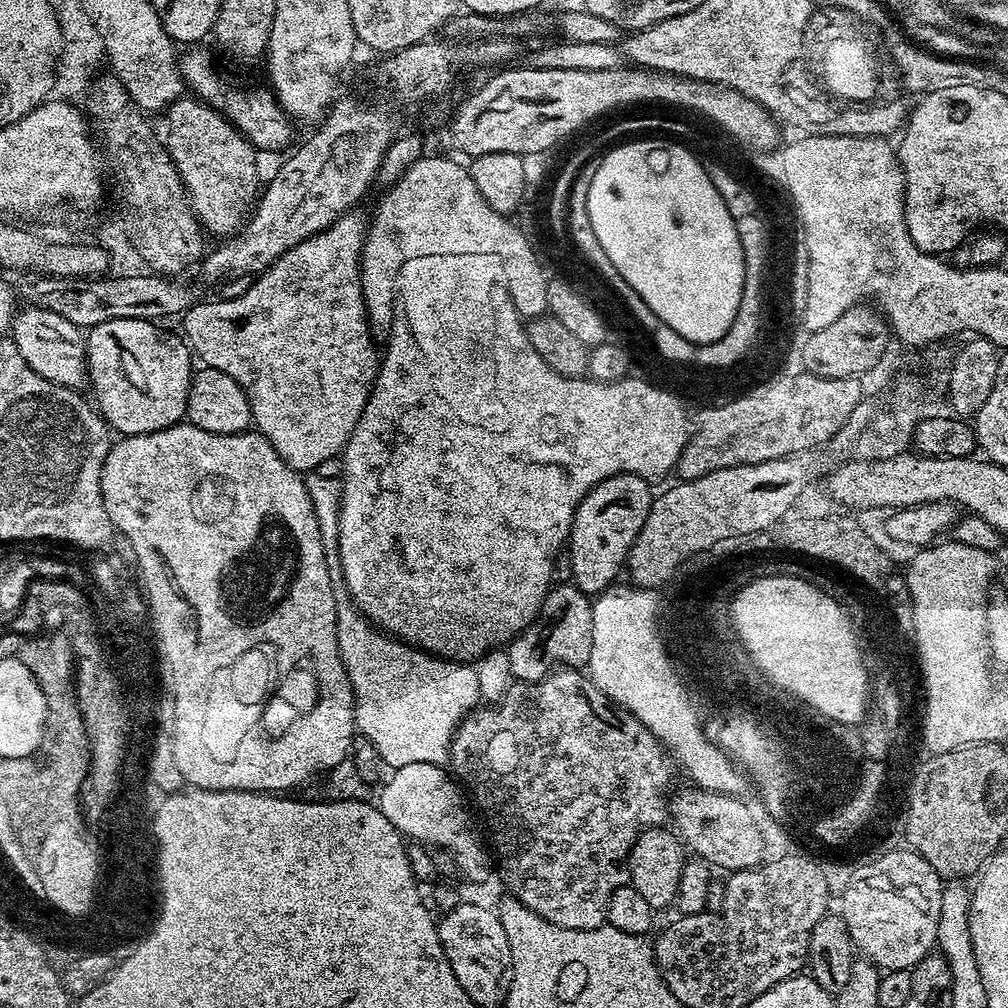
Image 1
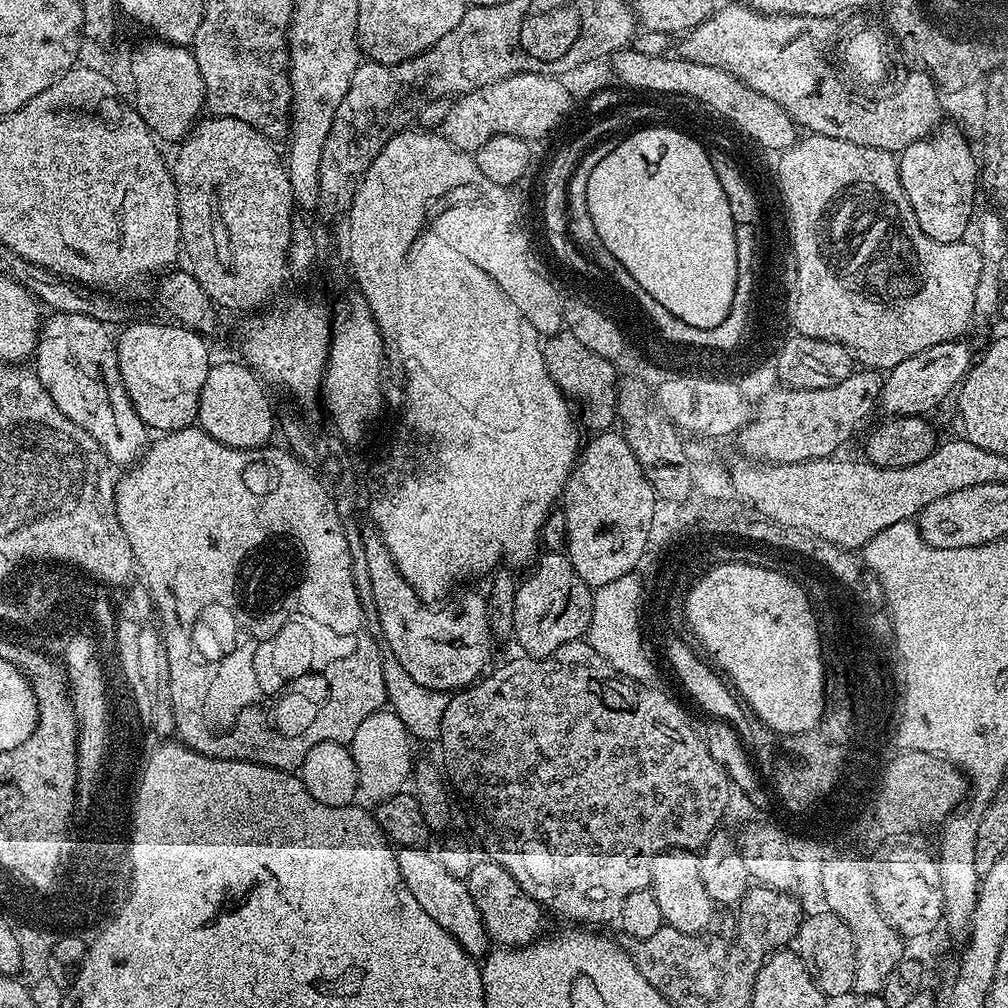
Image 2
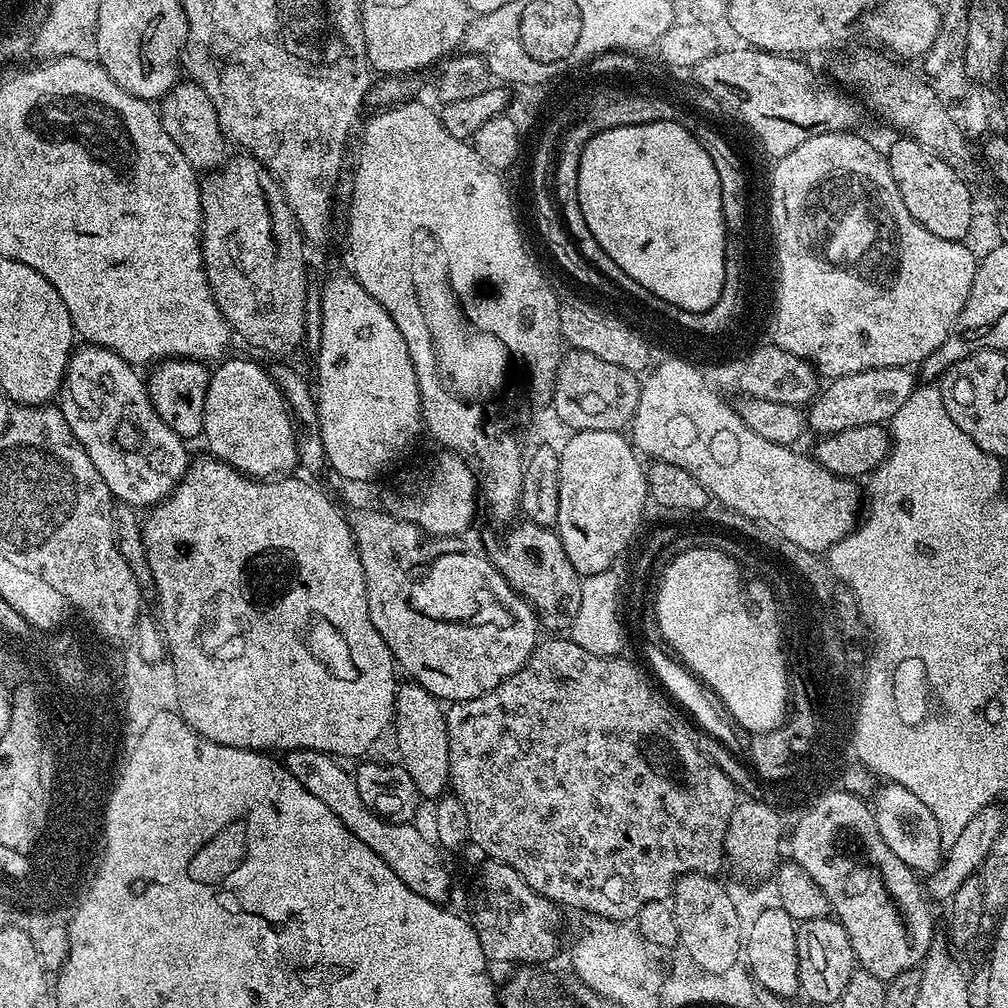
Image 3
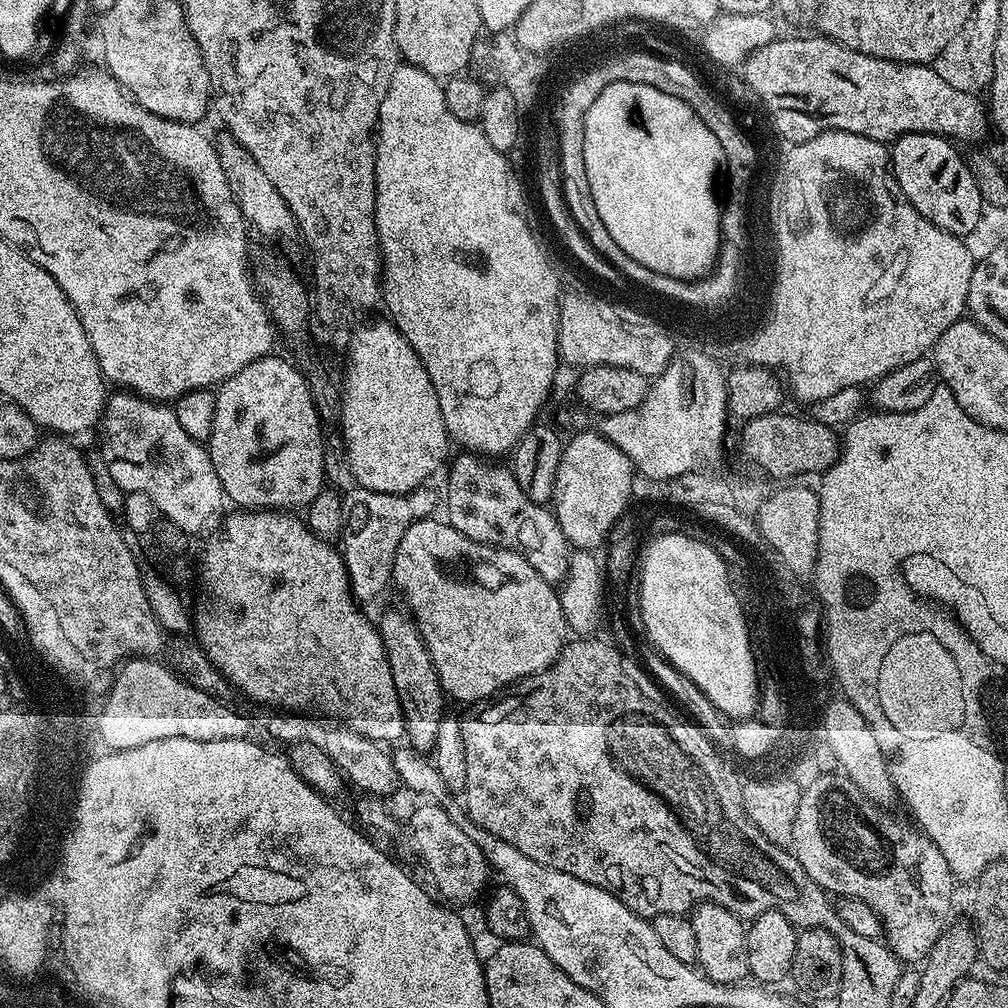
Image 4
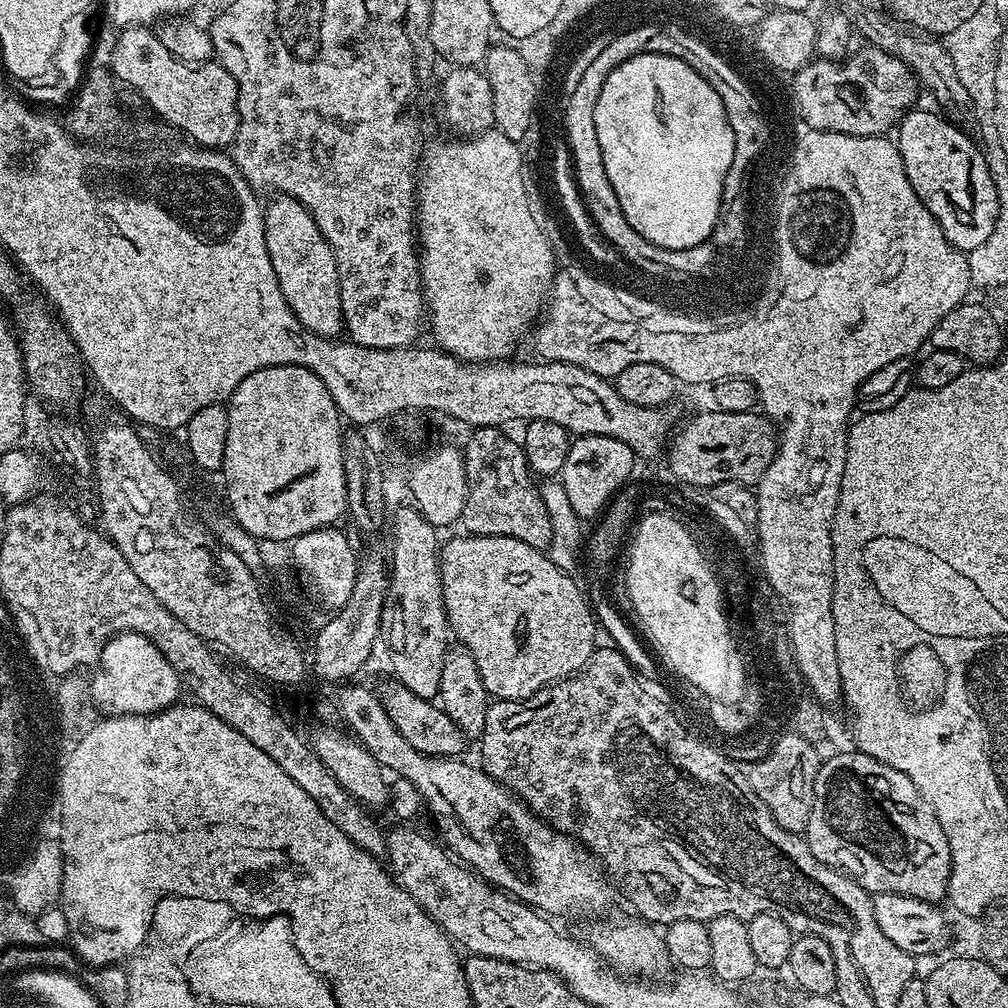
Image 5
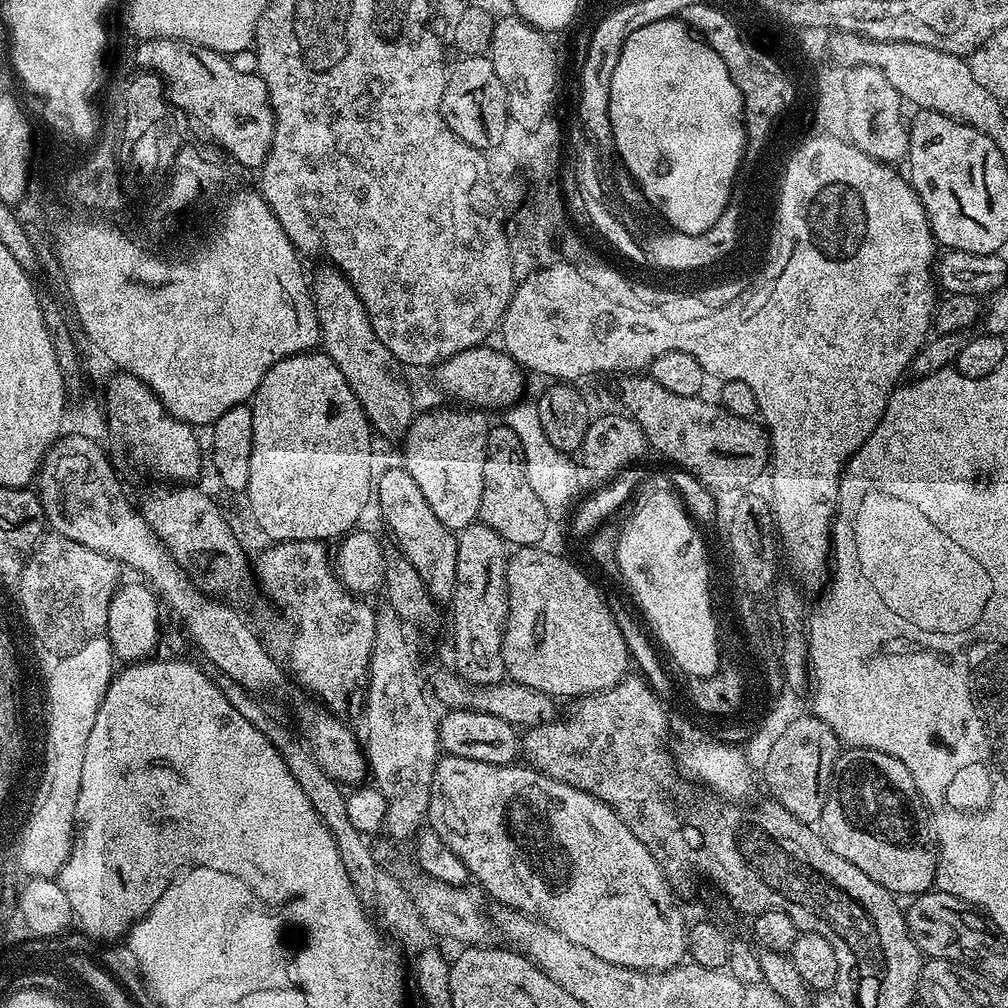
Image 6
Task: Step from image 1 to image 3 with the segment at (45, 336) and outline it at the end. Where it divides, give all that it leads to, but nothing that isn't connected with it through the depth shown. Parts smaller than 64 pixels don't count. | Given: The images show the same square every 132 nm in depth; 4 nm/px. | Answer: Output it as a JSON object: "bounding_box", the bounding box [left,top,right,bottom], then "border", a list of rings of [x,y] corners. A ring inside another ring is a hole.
{"bounding_box":[58,346,190,510],"border":[[[99,346],[77,347],[68,359],[68,368],[64,371],[64,383],[58,393],[58,407],[66,418],[70,430],[74,430],[74,438],[82,442],[86,454],[90,454],[90,462],[94,462],[94,470],[102,474],[106,486],[113,497],[121,505],[128,505],[135,510],[155,506],[171,495],[180,479],[190,467],[185,441],[180,439],[154,410],[148,397],[147,383],[142,379],[135,367],[128,364],[109,348]]]}

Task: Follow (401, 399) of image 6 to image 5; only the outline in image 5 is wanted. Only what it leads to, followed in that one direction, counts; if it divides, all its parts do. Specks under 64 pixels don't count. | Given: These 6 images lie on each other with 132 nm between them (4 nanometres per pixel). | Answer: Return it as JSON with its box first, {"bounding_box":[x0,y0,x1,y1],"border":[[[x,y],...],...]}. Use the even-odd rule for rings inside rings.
{"bounding_box":[264,195,345,337],"border":[[[277,195],[264,208],[264,233],[270,266],[274,266],[278,286],[298,322],[316,336],[339,337],[345,326],[338,266],[334,250],[326,242],[322,230],[318,230],[314,218],[292,197]]]}

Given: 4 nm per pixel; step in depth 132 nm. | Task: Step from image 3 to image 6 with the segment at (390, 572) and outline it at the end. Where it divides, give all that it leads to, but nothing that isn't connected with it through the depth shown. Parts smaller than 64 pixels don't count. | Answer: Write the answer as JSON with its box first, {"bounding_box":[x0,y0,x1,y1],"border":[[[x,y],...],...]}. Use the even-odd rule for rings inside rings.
{"bounding_box":[502,546,627,698],"border":[[[524,546],[519,549],[520,552],[511,557],[508,562],[508,616],[504,620],[504,637],[502,639],[502,655],[504,658],[504,671],[507,679],[514,684],[528,686],[538,690],[542,694],[553,698],[560,696],[572,696],[579,698],[581,696],[591,696],[594,692],[605,692],[607,688],[613,688],[620,680],[627,675],[624,670],[624,646],[622,632],[615,628],[612,620],[609,620],[608,612],[605,611],[601,596],[593,592],[590,584],[593,577],[586,574],[583,576],[574,565],[568,560],[563,560],[560,556],[551,556],[548,552],[539,552],[541,549],[536,546]]]}

